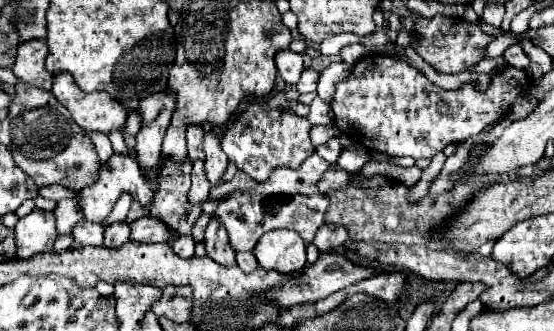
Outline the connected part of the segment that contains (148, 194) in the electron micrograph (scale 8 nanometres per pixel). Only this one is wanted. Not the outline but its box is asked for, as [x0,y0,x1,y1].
[80,152,154,224]

